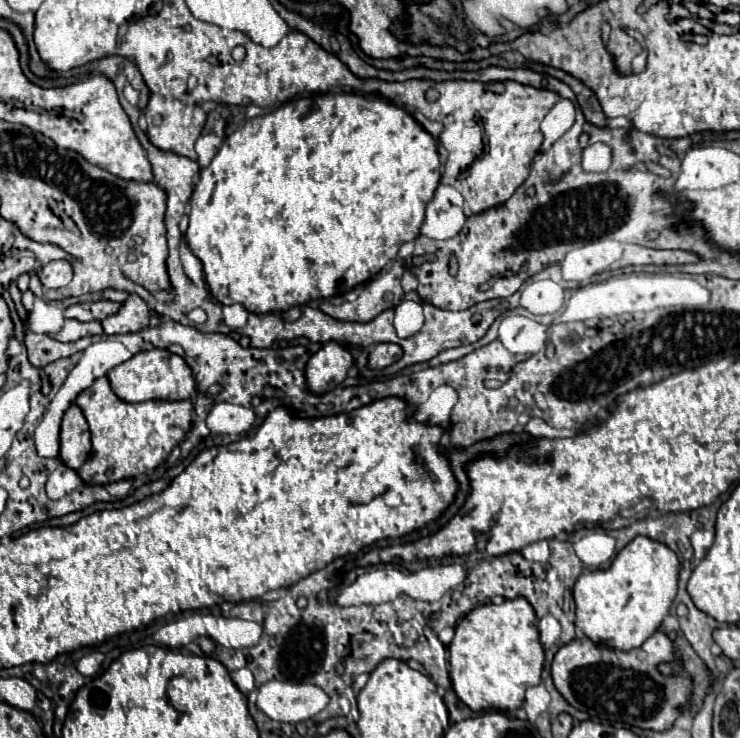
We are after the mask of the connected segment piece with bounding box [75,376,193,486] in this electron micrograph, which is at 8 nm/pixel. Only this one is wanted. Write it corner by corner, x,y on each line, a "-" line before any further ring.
105,376
93,382
93,386
89,386
87,390
83,390
77,396
75,404
83,410
83,416
91,432
89,458
77,470
79,478
85,484
107,486
111,482
135,478
137,474
157,468
171,454
171,450
185,438
185,432
189,430
193,420
191,400
149,400
141,404
127,404
111,392

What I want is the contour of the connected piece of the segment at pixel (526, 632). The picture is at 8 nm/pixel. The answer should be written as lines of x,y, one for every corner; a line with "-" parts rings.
515,598
515,600
505,600
503,604
479,606
471,610
455,626
455,636
449,644
449,678
459,700
467,704
473,712
485,712
485,710
515,712
517,708
521,708
525,700
525,690
529,686
541,684
543,660
545,656
537,634
535,610
525,598

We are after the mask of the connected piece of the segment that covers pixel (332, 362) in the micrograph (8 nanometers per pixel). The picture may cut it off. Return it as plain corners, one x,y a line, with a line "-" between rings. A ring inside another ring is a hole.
337,342
323,344
305,366
309,390
313,390
313,394
327,394
345,380
351,366
353,354
345,346
339,346

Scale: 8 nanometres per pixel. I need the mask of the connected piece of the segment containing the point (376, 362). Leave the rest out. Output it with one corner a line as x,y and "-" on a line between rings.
377,344
369,350
369,368
379,370
385,366
391,366
401,358
401,348
397,344

